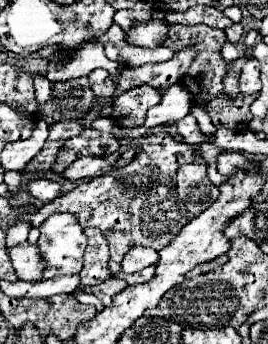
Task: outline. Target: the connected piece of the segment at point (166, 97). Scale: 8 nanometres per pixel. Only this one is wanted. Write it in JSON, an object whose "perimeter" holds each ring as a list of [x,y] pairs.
{"perimeter":[[[174,84],[170,86],[164,94],[162,94],[162,100],[160,104],[156,104],[148,116],[146,116],[146,122],[138,128],[132,130],[124,130],[124,128],[114,128],[114,136],[118,140],[134,140],[138,136],[144,136],[150,128],[154,126],[160,126],[160,124],[168,124],[168,122],[176,122],[176,120],[182,120],[186,114],[190,114],[190,108],[192,108],[192,98],[190,98],[190,92],[184,84]]]}

